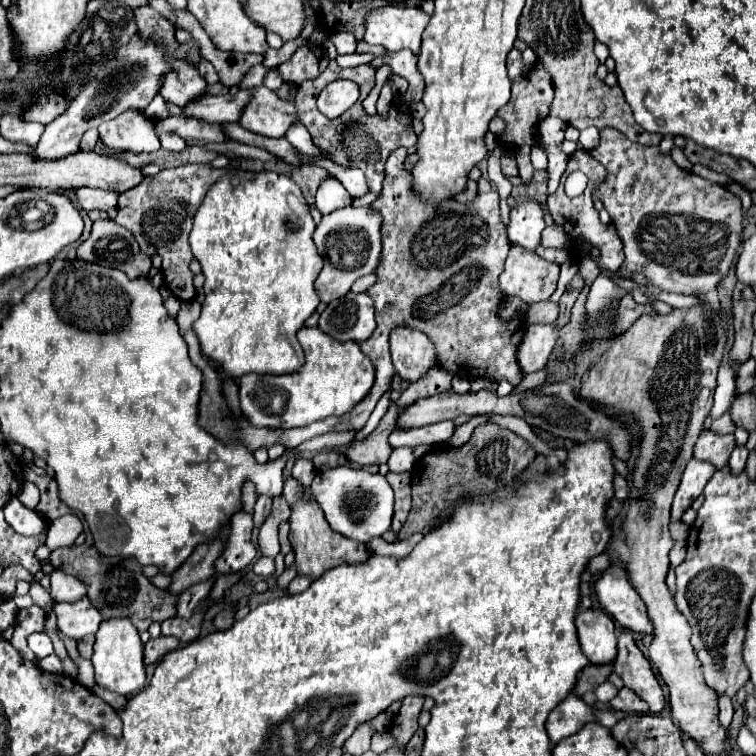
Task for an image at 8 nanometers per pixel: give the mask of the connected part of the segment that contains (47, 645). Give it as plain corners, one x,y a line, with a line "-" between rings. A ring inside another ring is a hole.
31,633
29,635
29,649
41,659
53,653
53,643
45,633

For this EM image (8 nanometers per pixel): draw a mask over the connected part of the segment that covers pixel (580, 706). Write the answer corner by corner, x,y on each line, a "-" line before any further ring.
569,695
565,701
561,701
547,717
547,735
551,743
559,743
561,739
577,733
587,723
597,723
597,715
593,713
593,707
589,707
581,697

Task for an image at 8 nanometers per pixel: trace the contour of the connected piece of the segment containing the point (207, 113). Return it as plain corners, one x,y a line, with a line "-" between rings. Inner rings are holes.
239,91
235,97
205,95
199,97
195,103
189,101
189,105
181,109
181,115
201,117
201,121
209,121
209,123
231,123
231,121
239,121
239,115
247,103
249,103
249,91

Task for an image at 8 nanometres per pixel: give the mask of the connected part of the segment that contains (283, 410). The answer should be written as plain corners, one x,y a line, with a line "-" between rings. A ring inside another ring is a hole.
303,327
297,333
297,339
305,351
305,365
301,371
291,375
245,375
239,383
241,395
241,411
249,417
249,421
257,427
303,427
329,416
341,416
350,412
365,399
375,381
375,367
369,357
363,355
357,341
337,341
323,333
319,327

